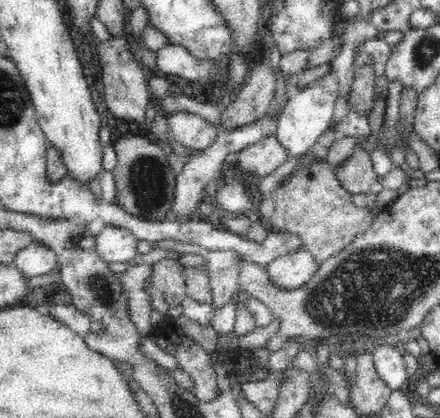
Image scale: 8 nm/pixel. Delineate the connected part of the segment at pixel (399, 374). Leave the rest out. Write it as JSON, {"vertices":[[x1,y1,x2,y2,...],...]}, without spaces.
{"vertices":[[378,344,373,351,373,361,380,380,392,391,405,389,412,379,402,353,395,346]]}

